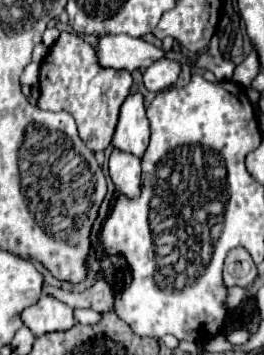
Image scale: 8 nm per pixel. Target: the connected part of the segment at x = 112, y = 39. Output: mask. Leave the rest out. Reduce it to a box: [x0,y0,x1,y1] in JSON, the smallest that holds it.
[95,34,165,72]

